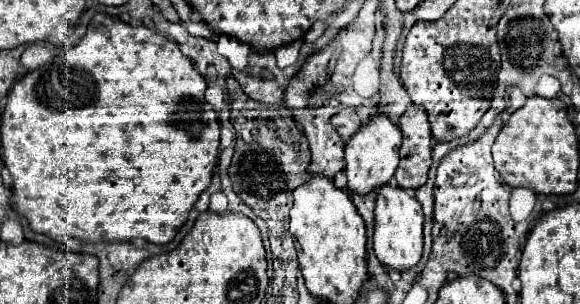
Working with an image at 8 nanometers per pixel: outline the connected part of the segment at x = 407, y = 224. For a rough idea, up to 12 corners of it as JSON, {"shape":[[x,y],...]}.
{"shape":[[401,187],[377,189],[373,249],[387,269],[423,255],[423,211]]}

